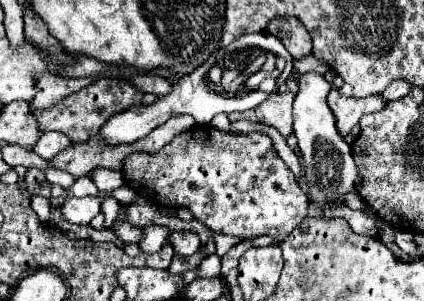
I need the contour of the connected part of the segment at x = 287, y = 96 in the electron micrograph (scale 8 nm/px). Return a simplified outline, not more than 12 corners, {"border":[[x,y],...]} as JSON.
{"border":[[271,93],[259,107],[231,113],[275,127],[283,137],[293,133],[293,93]]}

